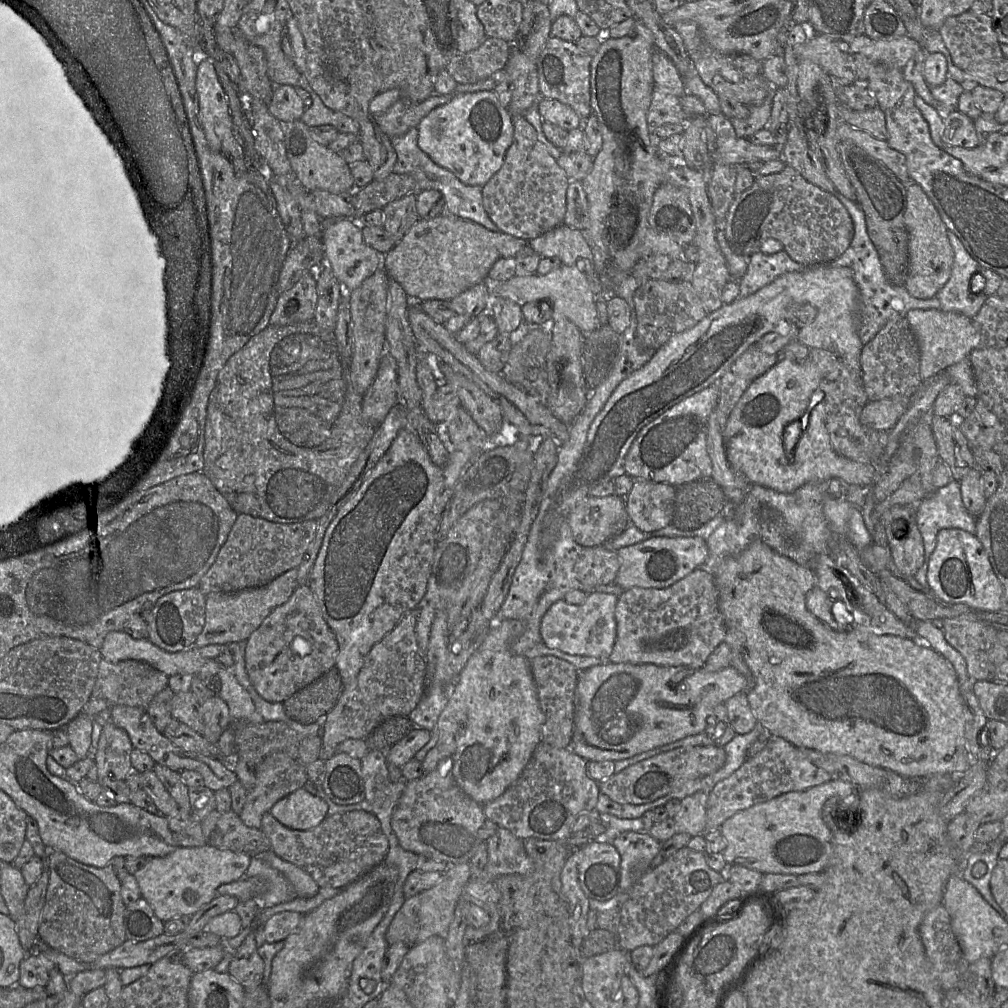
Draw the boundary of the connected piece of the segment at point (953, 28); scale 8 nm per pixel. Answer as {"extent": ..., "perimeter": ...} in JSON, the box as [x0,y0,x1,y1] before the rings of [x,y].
{"extent":[939,10,1005,71],"perimeter":[[[969,10],[948,17],[939,33],[953,63],[963,71],[975,63],[1005,59],[993,20],[987,14],[975,14]]]}

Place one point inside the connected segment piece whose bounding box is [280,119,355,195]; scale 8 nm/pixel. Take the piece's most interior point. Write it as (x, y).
(318, 168)

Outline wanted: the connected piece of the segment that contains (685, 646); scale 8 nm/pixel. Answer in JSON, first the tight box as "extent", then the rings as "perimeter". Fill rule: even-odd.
{"extent":[609,568,727,668],"perimeter":[[[697,568],[668,588],[633,587],[618,595],[615,611],[617,638],[609,661],[613,663],[655,664],[659,666],[685,666],[702,668],[714,649],[727,634],[718,605],[718,590],[714,575]]]}

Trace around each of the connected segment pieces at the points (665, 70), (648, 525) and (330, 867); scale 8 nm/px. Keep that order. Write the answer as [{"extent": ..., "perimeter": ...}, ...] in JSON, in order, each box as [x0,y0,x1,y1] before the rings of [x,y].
[{"extent":[652,49,686,98],"perimeter":[[[657,49],[653,54],[652,61],[656,87],[679,98],[685,96],[686,89],[683,79],[672,60]]]},{"extent":[626,479,676,533],"perimeter":[[[634,479],[626,497],[626,509],[631,523],[641,531],[651,533],[672,522],[676,487],[667,483]]]},{"extent":[262,810,389,889],"perimeter":[[[354,810],[327,816],[318,826],[308,830],[296,830],[280,823],[270,811],[262,816],[262,831],[271,843],[271,850],[283,860],[307,872],[322,888],[343,889],[381,864],[389,849],[389,842],[383,833],[378,818],[364,810]]]}]

